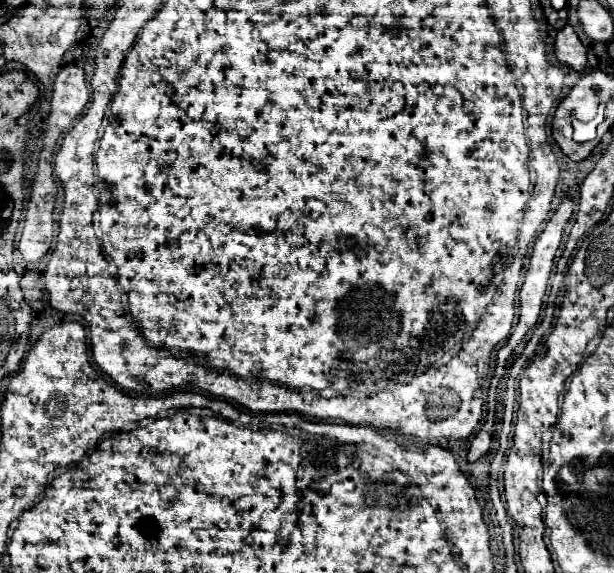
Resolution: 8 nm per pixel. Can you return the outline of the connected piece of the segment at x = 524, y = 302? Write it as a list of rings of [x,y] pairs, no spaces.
[[[563,198],[563,202],[559,204],[559,208],[553,212],[551,220],[547,222],[545,230],[539,234],[535,246],[533,246],[533,254],[531,254],[531,262],[529,262],[529,268],[527,268],[527,274],[525,274],[525,282],[521,286],[521,292],[519,292],[519,300],[521,300],[521,314],[519,314],[519,320],[517,324],[517,330],[521,334],[525,334],[527,330],[533,328],[539,320],[539,314],[541,314],[541,304],[543,304],[543,296],[545,296],[545,290],[547,290],[547,280],[549,280],[549,274],[551,274],[551,266],[553,266],[553,258],[555,258],[555,252],[561,244],[561,238],[563,238],[563,228],[567,224],[567,220],[571,218],[573,214],[573,200],[571,198]]]

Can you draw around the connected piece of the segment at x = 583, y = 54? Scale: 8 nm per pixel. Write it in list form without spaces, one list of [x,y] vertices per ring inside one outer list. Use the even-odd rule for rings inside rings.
[[[569,24],[563,30],[559,30],[559,34],[555,38],[555,54],[557,54],[559,62],[569,64],[573,70],[581,72],[587,66],[587,48],[583,46],[583,42],[575,34],[573,26],[569,26]]]

